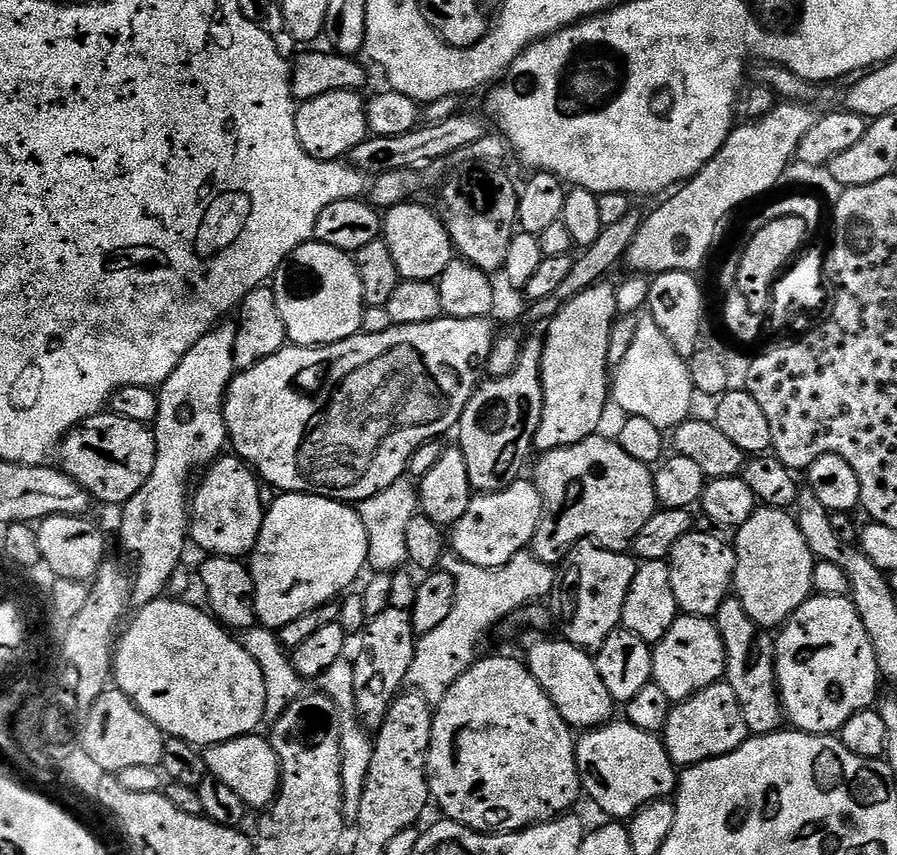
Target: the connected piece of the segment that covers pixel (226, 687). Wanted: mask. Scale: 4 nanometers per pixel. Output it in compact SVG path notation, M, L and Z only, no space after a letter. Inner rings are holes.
M161 598L151 600L148 604L139 609L140 612L128 624L128 629L124 633L121 631L118 636L118 643L114 648L114 684L120 688L132 701L154 722L162 731L165 737L173 740L185 740L186 743L193 746L211 746L221 744L227 740L233 740L239 736L250 736L257 731L259 724L265 723L264 707L266 706L266 682L262 678L262 670L254 658L244 649L243 643L223 624L217 622L203 607L195 608L192 604L187 604L184 600L168 600Z

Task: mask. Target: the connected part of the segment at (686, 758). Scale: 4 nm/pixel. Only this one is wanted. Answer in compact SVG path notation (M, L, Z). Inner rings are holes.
M726 682L706 686L688 700L679 701L673 707L662 733L668 756L681 769L730 754L738 750L738 746L742 746L749 736L746 718L742 718L742 706L738 706L738 697Z

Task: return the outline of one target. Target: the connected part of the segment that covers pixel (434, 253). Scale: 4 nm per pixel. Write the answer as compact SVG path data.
M420 202L399 204L387 209L382 216L382 239L390 246L401 280L439 281L440 275L454 258L452 239L443 219Z

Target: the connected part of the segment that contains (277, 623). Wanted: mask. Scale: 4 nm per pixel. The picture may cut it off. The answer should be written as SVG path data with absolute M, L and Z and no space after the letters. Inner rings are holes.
M286 492L277 497L273 504L267 505L258 542L250 553L250 571L256 591L256 619L263 627L273 630L343 597L352 588L351 584L361 579L360 571L369 567L366 526L351 503L312 496L308 492Z

